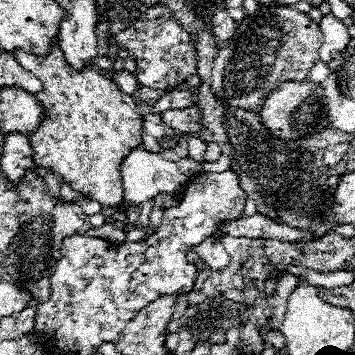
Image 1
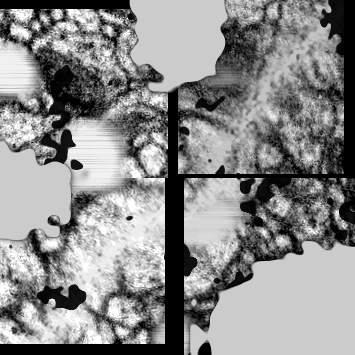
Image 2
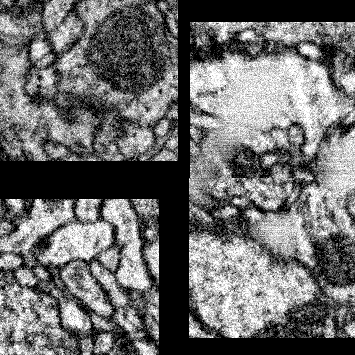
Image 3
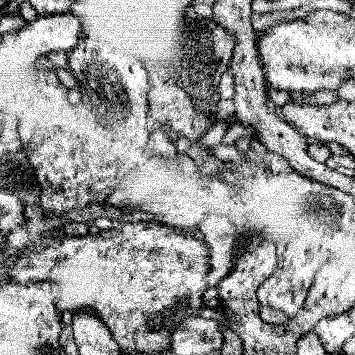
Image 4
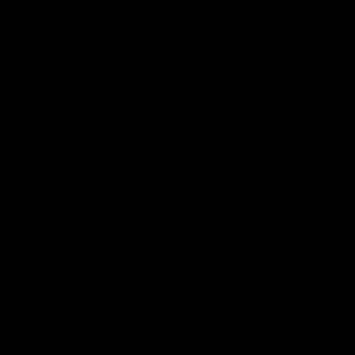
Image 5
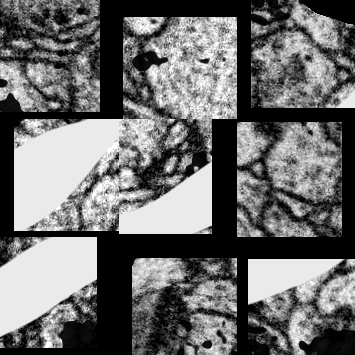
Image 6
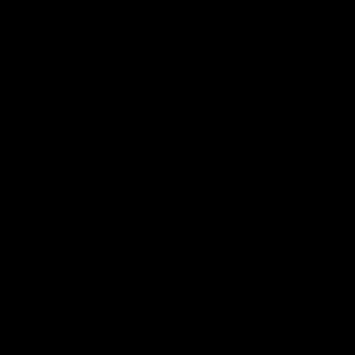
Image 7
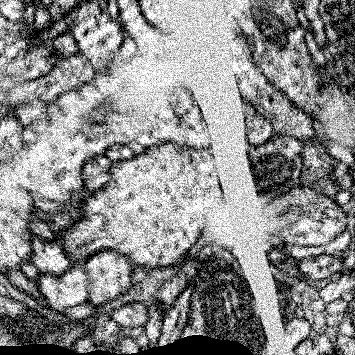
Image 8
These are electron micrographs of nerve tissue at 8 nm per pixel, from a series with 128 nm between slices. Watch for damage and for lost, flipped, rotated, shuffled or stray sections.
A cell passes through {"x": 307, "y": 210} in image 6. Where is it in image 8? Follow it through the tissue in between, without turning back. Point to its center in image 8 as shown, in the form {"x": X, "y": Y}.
{"x": 50, "y": 258}

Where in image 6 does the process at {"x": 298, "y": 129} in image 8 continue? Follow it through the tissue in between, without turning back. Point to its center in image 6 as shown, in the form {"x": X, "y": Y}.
{"x": 212, "y": 294}

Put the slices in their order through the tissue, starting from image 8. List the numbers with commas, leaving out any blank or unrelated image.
8, 6, 2, 1, 4, 3

